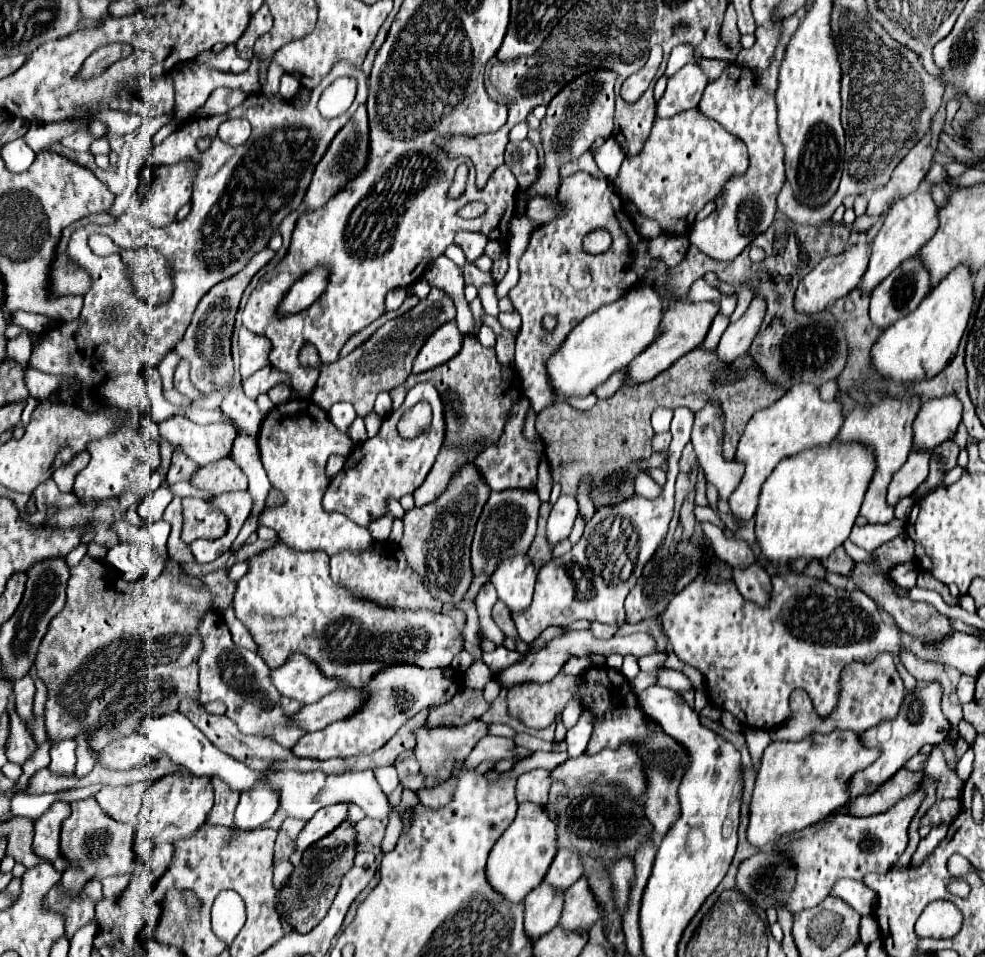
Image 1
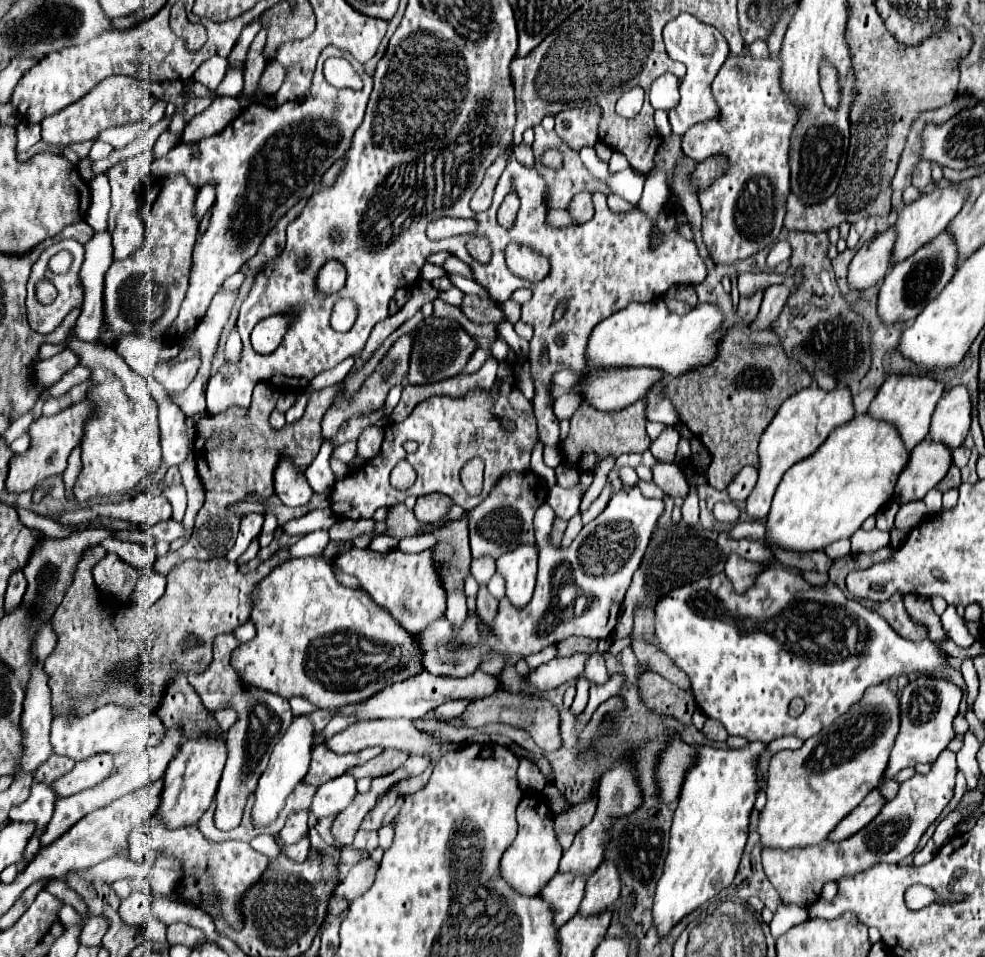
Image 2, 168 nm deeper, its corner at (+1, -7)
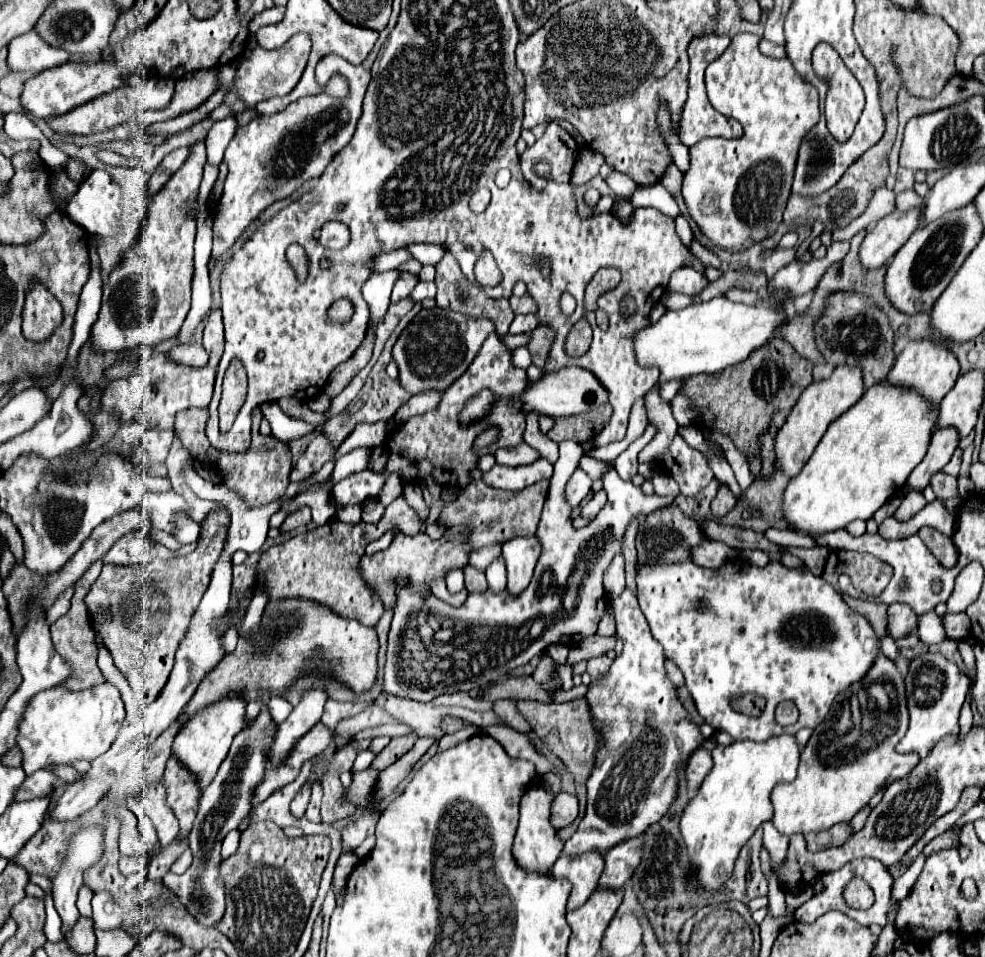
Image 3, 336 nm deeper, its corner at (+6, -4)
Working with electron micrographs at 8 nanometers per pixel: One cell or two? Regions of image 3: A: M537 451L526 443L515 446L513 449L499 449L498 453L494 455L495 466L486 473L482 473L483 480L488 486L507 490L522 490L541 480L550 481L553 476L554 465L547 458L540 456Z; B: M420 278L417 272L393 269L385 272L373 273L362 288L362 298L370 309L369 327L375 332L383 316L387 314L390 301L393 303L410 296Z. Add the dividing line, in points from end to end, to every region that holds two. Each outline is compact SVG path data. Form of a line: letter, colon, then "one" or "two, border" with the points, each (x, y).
A: two, border (540, 456), (529, 463), (514, 466), (496, 463)
B: two, border (403, 272), (392, 285), (391, 300)

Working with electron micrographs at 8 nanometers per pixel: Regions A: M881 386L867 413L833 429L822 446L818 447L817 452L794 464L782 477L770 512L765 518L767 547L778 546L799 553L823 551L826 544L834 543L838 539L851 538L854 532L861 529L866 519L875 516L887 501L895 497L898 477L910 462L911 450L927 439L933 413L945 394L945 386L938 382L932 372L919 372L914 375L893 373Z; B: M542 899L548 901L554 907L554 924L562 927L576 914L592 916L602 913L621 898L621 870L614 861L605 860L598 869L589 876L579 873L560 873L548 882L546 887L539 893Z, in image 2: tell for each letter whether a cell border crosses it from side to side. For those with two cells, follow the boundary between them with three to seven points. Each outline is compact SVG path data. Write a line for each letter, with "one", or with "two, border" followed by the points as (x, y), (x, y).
A: two, border (866, 413), (893, 424), (904, 445), (910, 450)
B: two, border (587, 876), (583, 895), (578, 913)

